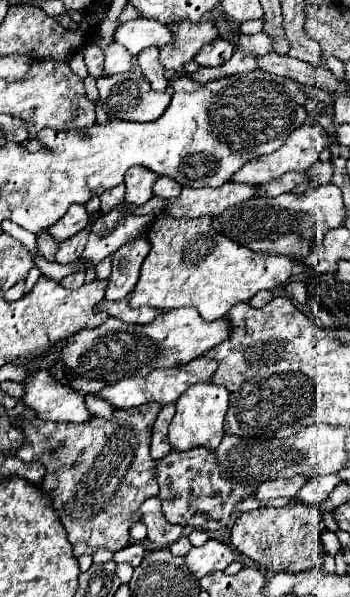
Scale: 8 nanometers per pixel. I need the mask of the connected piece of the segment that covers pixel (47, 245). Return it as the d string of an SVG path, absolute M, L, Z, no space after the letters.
M42 232L42 234L38 236L38 250L40 250L40 254L42 254L48 262L52 262L54 256L56 256L56 252L58 252L58 242L56 242L48 232Z

